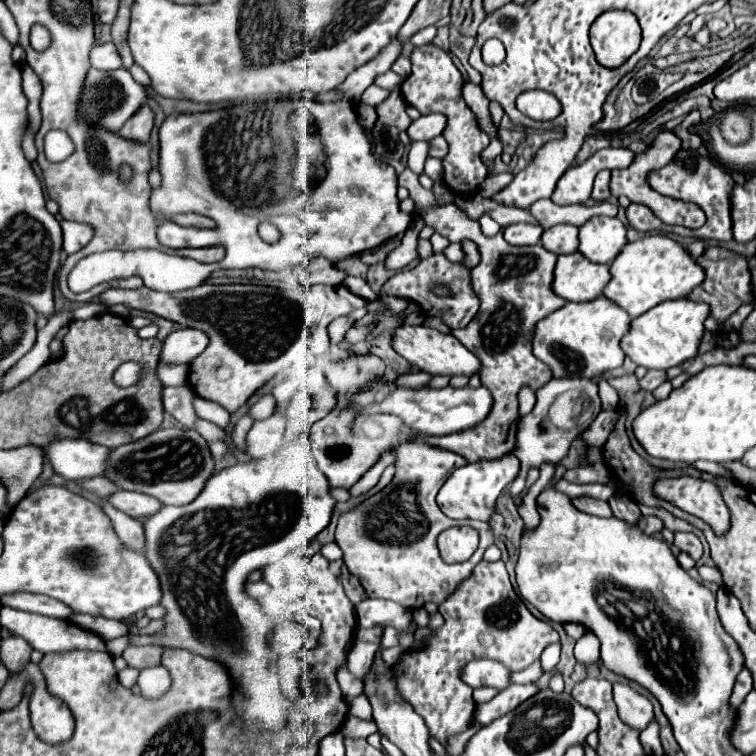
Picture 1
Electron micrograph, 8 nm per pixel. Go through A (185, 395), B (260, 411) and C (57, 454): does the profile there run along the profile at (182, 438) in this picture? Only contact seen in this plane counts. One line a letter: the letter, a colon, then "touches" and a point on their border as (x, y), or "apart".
A: touches (187, 427)
B: apart
C: touches (98, 476)

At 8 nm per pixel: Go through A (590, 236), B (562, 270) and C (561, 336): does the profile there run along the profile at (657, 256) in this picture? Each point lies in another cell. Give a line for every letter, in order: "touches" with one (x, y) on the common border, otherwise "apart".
A: touches (619, 253)
B: touches (610, 278)
C: touches (618, 305)

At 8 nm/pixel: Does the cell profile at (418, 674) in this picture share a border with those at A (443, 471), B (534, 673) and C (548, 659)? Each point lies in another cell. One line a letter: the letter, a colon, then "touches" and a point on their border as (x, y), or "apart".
A: touches (459, 584)
B: touches (525, 668)
C: touches (547, 647)

